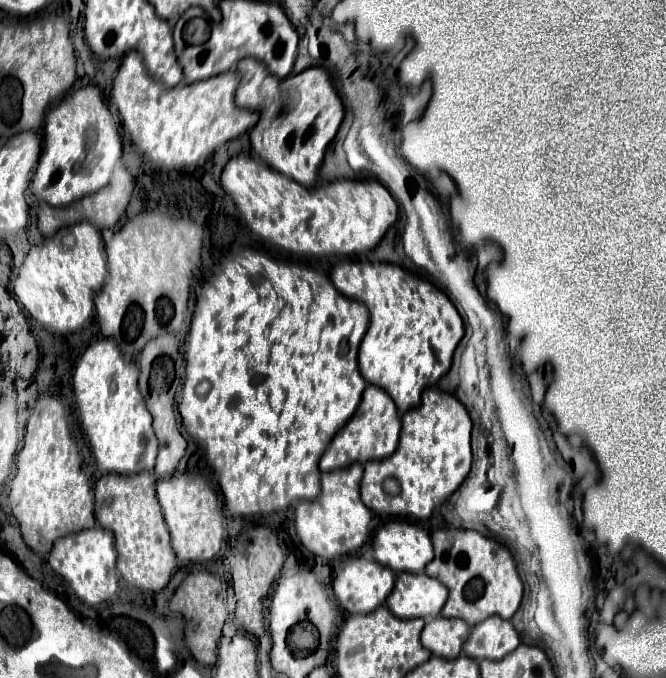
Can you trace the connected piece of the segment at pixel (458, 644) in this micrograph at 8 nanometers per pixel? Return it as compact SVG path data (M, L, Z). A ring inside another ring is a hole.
M437 617L433 621L427 621L421 633L421 643L437 657L455 659L459 657L467 637L469 637L469 625L465 621Z

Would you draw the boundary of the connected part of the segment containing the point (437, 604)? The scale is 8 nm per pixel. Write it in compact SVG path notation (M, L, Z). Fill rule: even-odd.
M399 573L387 607L399 619L433 619L447 601L447 587L425 573Z

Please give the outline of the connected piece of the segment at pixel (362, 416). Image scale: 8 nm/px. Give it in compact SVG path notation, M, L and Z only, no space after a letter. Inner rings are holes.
M367 385L363 391L359 409L351 417L351 421L347 421L347 425L333 437L331 445L327 447L327 451L323 453L319 461L319 469L321 473L329 473L335 469L347 467L351 463L367 463L371 459L385 459L395 451L399 443L399 433L401 433L401 417L395 403L391 401L391 397L387 397L387 393L383 393L383 389L375 385Z

